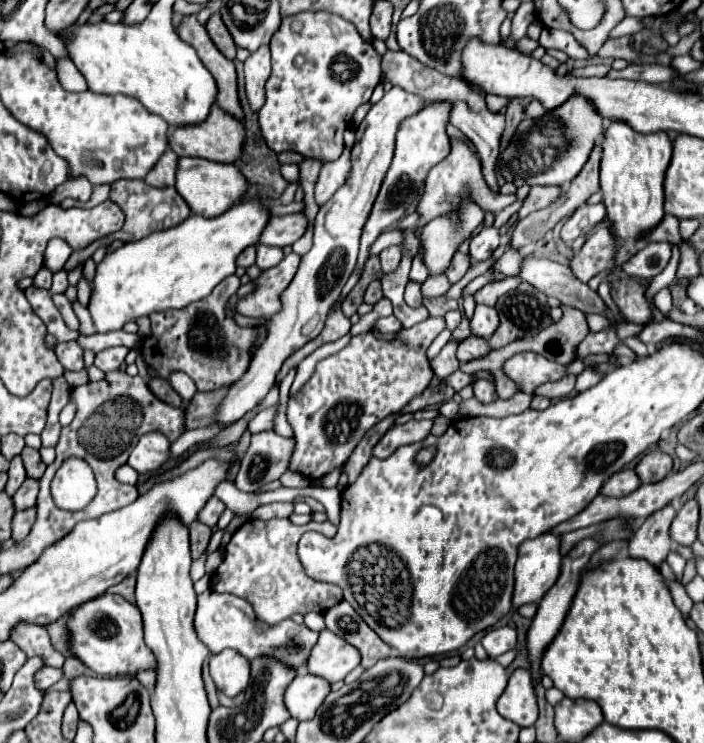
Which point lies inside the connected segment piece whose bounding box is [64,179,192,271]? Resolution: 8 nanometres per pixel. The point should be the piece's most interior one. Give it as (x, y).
(147, 209)

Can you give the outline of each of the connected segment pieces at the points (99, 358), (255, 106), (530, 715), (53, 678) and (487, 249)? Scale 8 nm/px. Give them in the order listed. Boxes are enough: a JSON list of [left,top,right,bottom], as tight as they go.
[[94,347,128,373],[244,47,270,111],[498,669,538,727],[34,667,62,691],[470,227,500,261]]

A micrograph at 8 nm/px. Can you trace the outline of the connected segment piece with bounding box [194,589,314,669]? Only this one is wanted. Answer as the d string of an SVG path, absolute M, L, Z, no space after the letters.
M206 589L202 595L198 595L198 609L196 609L194 625L196 625L196 633L200 641L210 649L210 653L218 653L230 647L250 661L256 655L278 657L280 661L286 661L288 665L304 669L306 657L310 655L310 649L314 647L314 631L310 631L306 625L296 625L294 621L286 619L280 625L274 625L274 629L266 629L266 625L256 621L254 611L248 601L242 601L240 597L234 597L230 593L216 593L212 589Z

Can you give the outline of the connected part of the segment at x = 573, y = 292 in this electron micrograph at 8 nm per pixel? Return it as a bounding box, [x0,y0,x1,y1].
[518,257,604,313]

